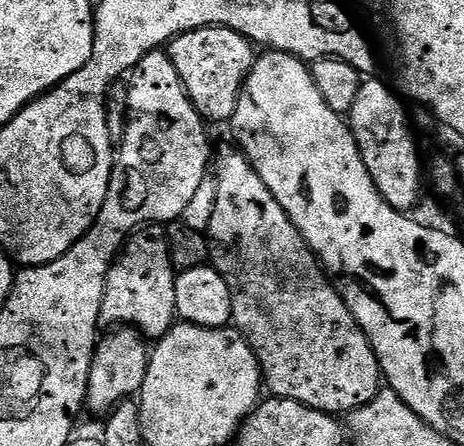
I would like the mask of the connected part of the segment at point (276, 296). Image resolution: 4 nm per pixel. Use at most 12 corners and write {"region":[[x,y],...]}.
{"region":[[215,158],[207,237],[272,397],[381,393],[363,328],[271,188]]}

